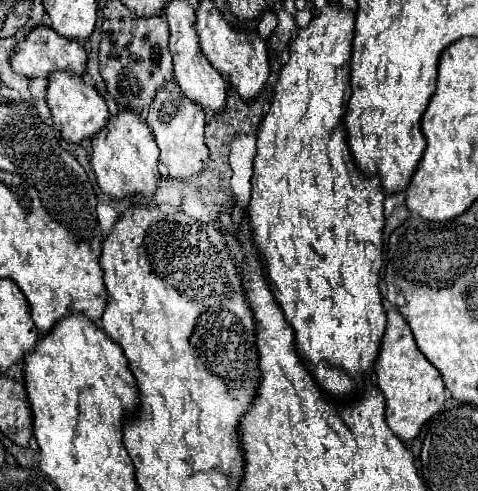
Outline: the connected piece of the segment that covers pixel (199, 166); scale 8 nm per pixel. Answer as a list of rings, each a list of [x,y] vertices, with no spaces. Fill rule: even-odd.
[[[170,80],[164,88],[158,90],[154,102],[148,106],[146,122],[152,128],[154,140],[160,148],[160,162],[168,168],[168,174],[172,178],[190,180],[206,170],[208,162],[208,148],[204,144],[206,114],[202,112],[200,106],[196,106],[182,94],[182,90],[174,80]]]

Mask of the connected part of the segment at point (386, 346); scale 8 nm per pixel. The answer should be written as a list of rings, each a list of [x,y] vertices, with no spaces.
[[[396,308],[388,310],[388,324],[380,346],[380,356],[376,362],[376,382],[386,398],[386,422],[390,430],[404,442],[412,442],[422,426],[442,412],[444,408],[444,382],[440,372],[434,364],[428,362],[428,358],[418,350],[414,336],[410,332],[408,322],[402,318],[402,314]]]

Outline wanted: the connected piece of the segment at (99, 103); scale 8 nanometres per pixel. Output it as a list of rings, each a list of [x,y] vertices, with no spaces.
[[[52,72],[50,74],[46,100],[54,116],[54,126],[58,126],[64,140],[74,142],[74,144],[82,142],[84,138],[96,136],[110,118],[106,100],[96,92],[94,86],[88,86],[80,76],[72,72]]]

